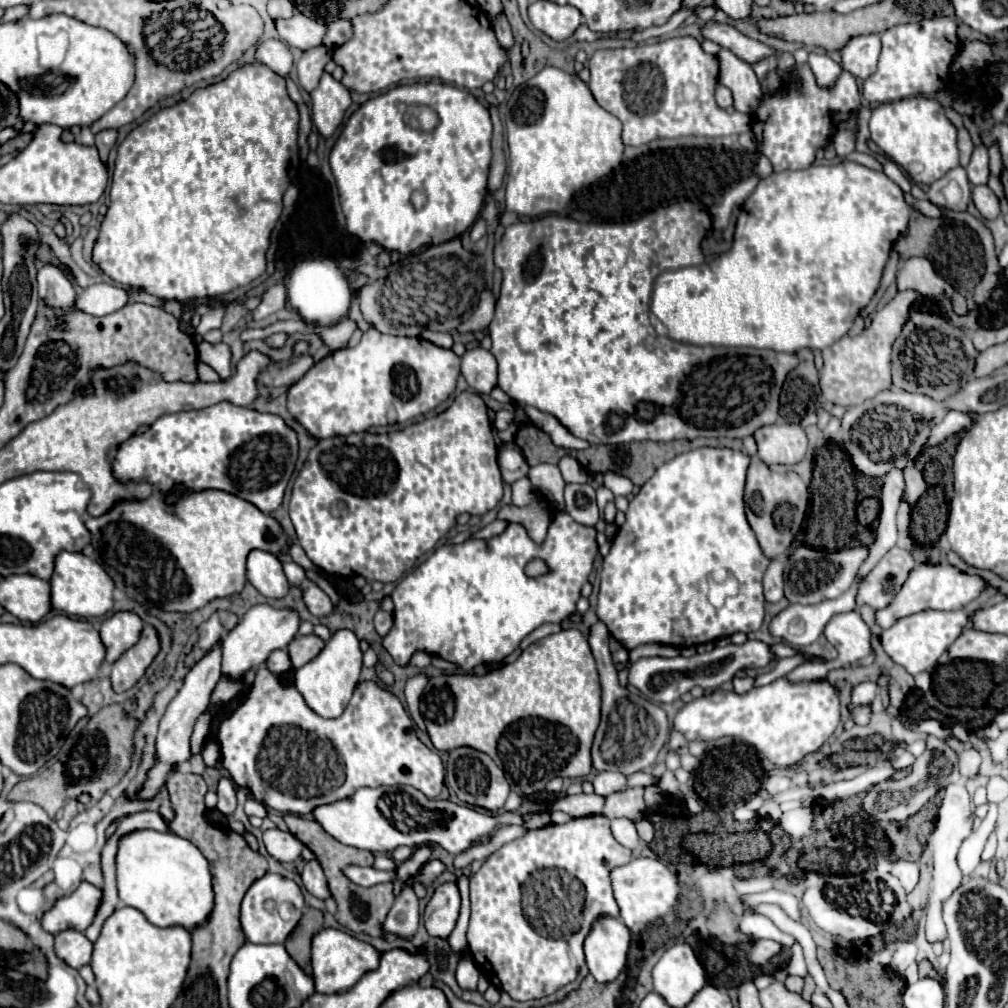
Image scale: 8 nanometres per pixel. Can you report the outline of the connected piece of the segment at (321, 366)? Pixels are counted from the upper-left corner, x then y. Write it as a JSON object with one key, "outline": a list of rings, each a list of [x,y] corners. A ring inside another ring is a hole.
{"outline":[[[370,328],[354,348],[342,348],[328,354],[316,362],[298,382],[294,382],[288,390],[286,408],[318,440],[346,436],[352,432],[366,432],[368,428],[402,424],[406,420],[432,412],[454,394],[458,376],[460,358],[452,350],[440,348],[424,338],[392,336]]]}

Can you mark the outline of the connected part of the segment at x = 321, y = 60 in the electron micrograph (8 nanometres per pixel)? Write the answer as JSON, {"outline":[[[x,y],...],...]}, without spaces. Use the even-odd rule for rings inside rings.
{"outline":[[[316,46],[314,50],[306,50],[302,54],[302,58],[298,60],[296,68],[298,68],[300,86],[306,92],[312,92],[318,86],[318,82],[322,78],[322,72],[324,72],[324,66],[326,66],[328,60],[330,60],[330,50],[324,48],[324,46]]]}

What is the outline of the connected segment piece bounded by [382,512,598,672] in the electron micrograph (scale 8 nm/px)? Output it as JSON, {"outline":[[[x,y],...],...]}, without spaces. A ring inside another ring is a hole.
{"outline":[[[556,512],[542,544],[528,538],[524,526],[510,524],[502,536],[490,540],[466,540],[462,544],[446,544],[438,548],[426,562],[400,580],[392,592],[394,600],[394,626],[382,638],[382,646],[398,666],[408,666],[416,652],[440,656],[460,670],[470,672],[480,664],[502,662],[510,656],[520,642],[546,622],[562,622],[576,612],[580,588],[592,572],[598,554],[596,530],[582,526],[570,518],[568,512]],[[540,558],[546,562],[548,572],[538,578],[528,578],[524,566],[528,560]]]}

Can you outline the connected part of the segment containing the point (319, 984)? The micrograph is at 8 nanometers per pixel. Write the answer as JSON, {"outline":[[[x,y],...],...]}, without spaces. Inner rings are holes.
{"outline":[[[322,928],[314,940],[312,940],[312,968],[314,968],[314,982],[316,982],[316,992],[322,994],[336,994],[336,992],[346,992],[350,990],[366,972],[376,970],[380,966],[380,952],[334,928]]]}

